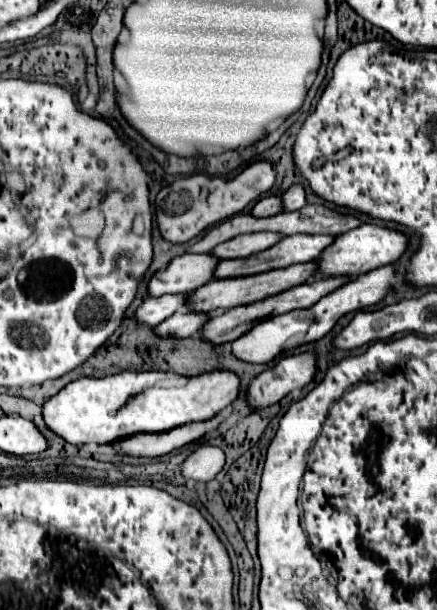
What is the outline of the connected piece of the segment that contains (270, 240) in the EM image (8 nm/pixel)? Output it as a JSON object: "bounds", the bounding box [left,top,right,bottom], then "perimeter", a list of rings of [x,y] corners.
{"bounds":[210,232,280,260],"perimeter":[[[254,232],[254,234],[240,234],[224,244],[218,244],[210,254],[218,256],[220,260],[228,258],[246,258],[258,252],[264,252],[266,248],[274,246],[280,240],[280,234],[276,232]]]}

